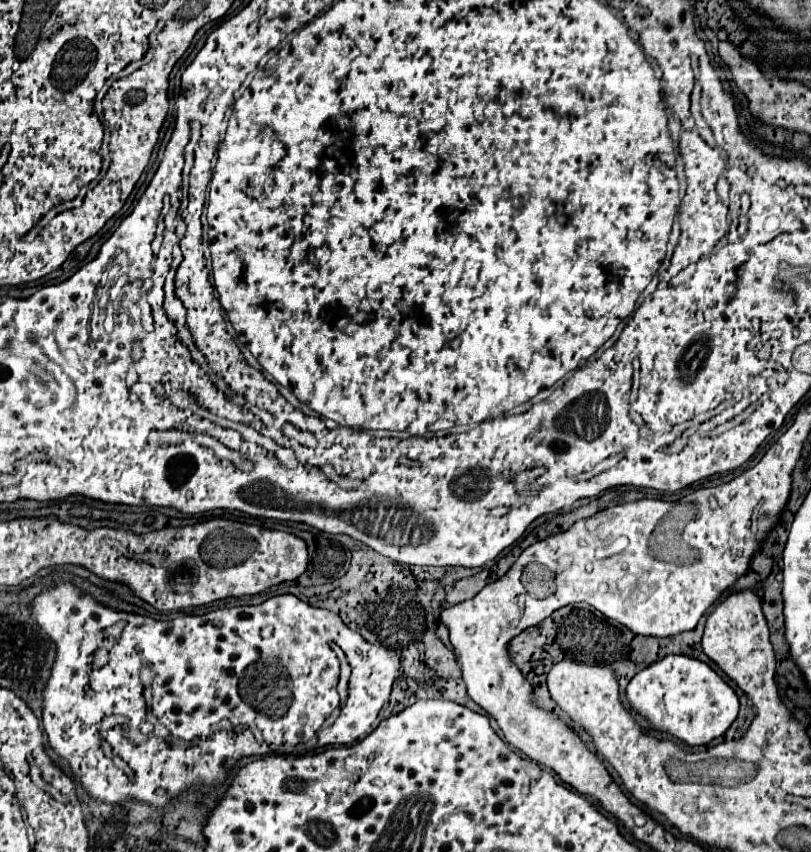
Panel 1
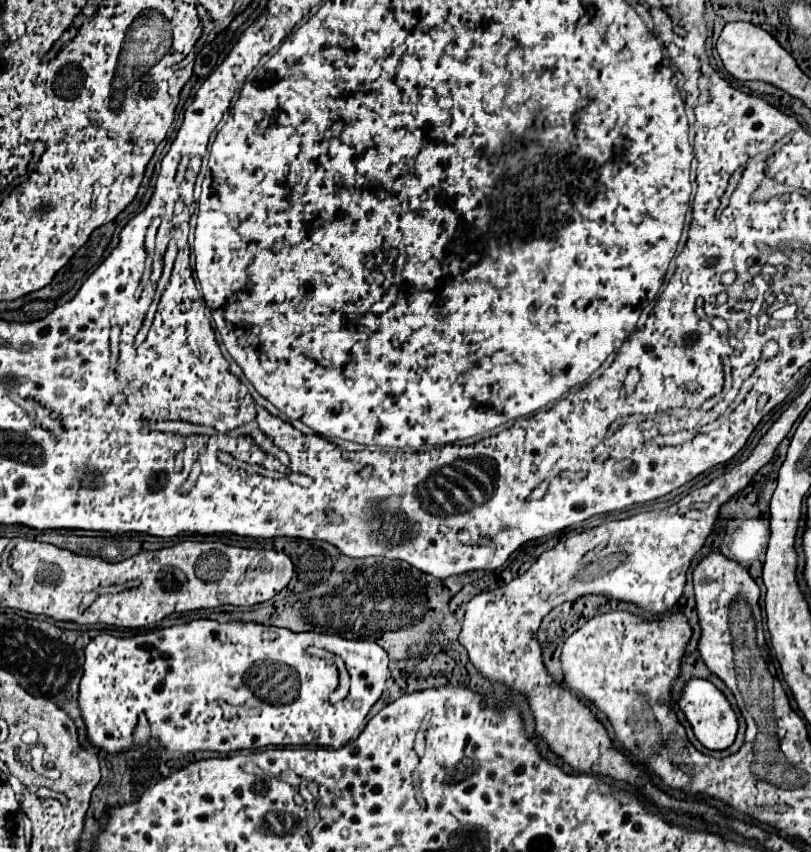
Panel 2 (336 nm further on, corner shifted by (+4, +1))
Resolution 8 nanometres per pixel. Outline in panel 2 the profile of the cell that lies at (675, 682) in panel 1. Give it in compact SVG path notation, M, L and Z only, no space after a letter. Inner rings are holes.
M690 679L684 685L684 691L678 699L680 711L686 715L688 723L692 725L692 731L696 739L708 747L708 749L728 749L734 743L736 731L738 731L738 721L736 715L728 703L728 699L718 691L710 681L706 679Z

